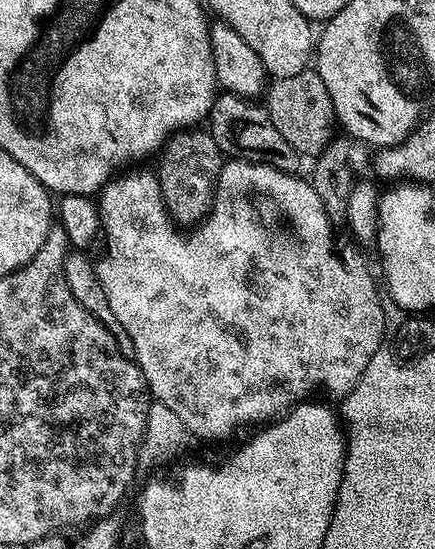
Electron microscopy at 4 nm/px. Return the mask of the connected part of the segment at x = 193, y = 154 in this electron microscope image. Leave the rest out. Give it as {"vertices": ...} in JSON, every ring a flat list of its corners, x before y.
{"vertices":[[183,129,166,140,161,155,156,174,171,218,180,225,200,223,214,203,214,188,218,185,218,174,222,172,224,156,220,145,216,145,209,130]]}

